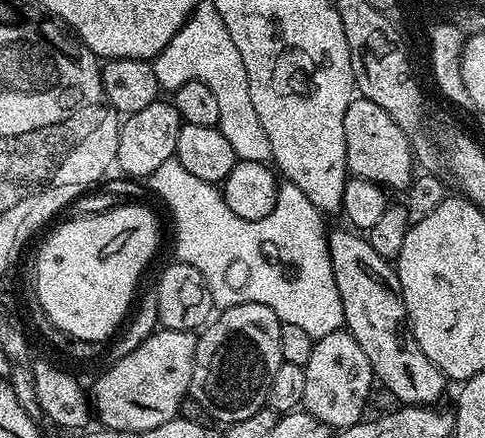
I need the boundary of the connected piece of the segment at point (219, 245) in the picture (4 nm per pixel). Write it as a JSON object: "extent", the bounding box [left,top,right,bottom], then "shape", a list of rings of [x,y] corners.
{"extent":[149,159,344,340],"shape":[[[178,159],[165,161],[164,165],[149,176],[149,184],[167,205],[175,218],[175,255],[181,263],[193,265],[205,277],[209,285],[212,304],[220,308],[256,303],[269,305],[277,313],[280,323],[297,325],[305,329],[313,340],[325,337],[344,326],[341,297],[337,293],[337,281],[331,268],[331,254],[327,248],[329,227],[323,224],[324,212],[318,211],[297,189],[297,185],[283,181],[279,184],[277,205],[269,217],[261,221],[245,221],[237,217],[225,203],[222,192],[209,182],[201,181],[193,173],[186,172]]]}

